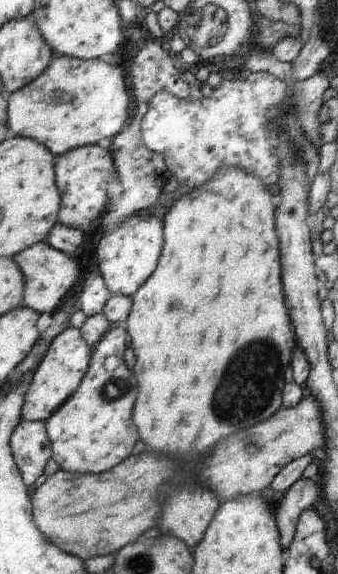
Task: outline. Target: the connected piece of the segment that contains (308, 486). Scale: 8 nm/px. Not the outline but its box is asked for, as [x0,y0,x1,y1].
[275,478,322,553]

